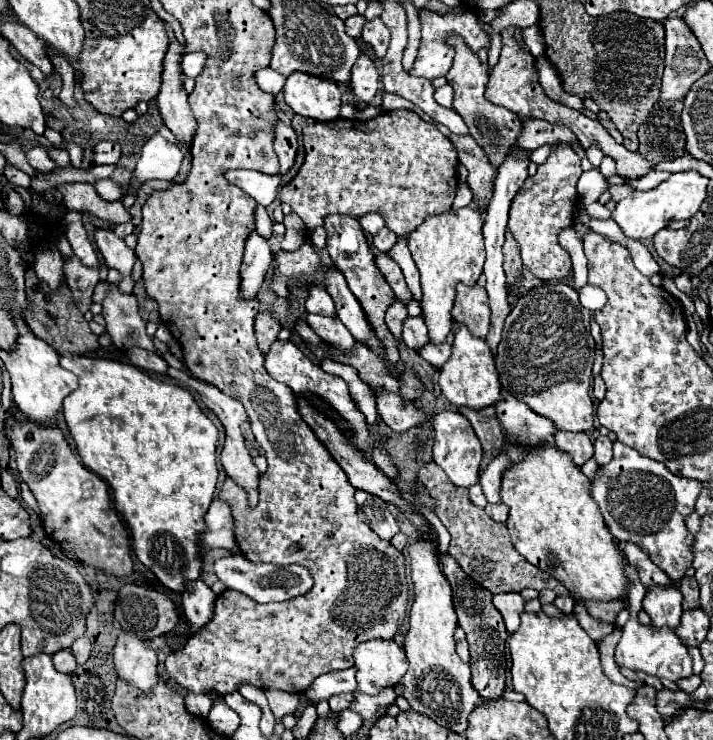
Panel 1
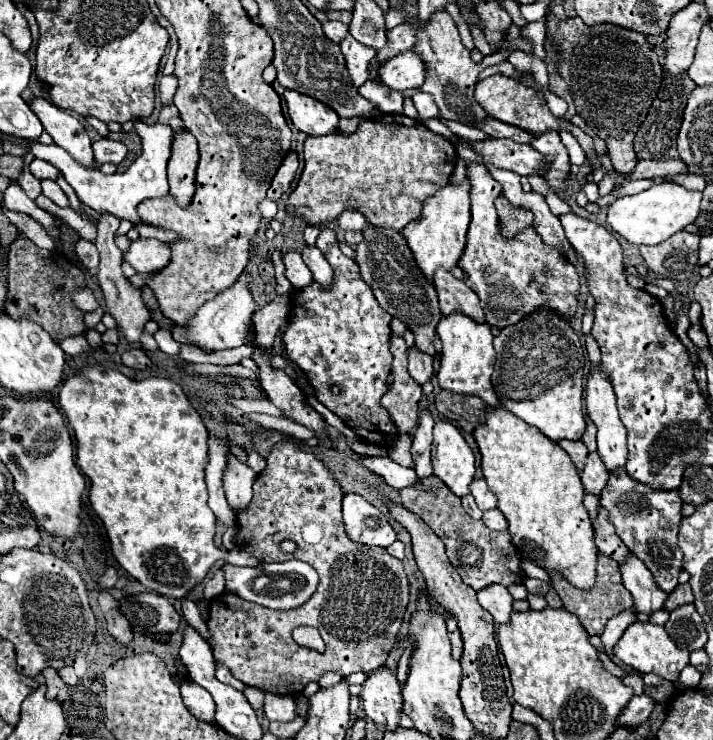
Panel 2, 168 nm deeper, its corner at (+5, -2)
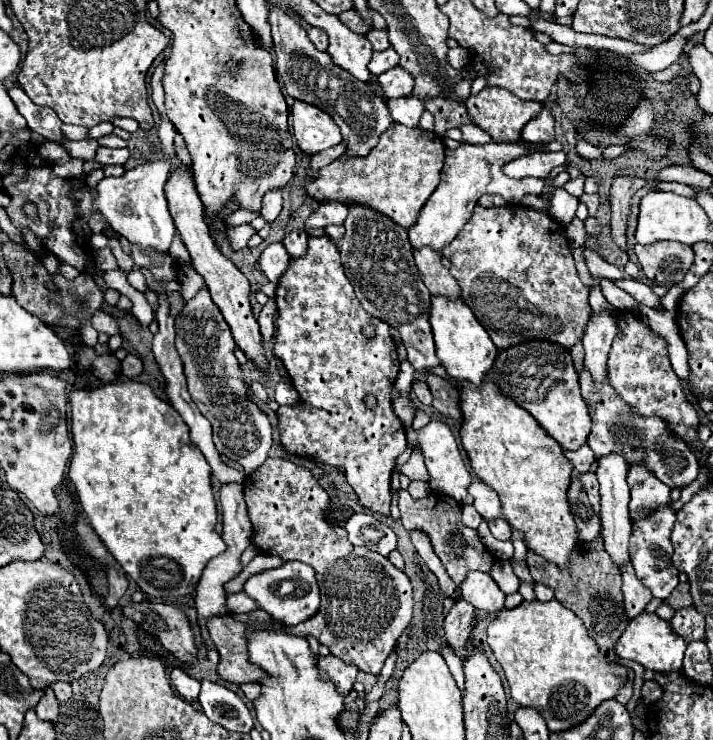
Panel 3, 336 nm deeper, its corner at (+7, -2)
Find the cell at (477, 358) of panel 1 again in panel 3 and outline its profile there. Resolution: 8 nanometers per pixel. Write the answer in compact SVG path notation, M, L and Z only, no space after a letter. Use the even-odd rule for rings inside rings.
M446 296L430 298L430 326L436 342L436 356L442 360L446 372L456 380L468 380L476 386L482 384L484 374L492 368L492 362L498 354L498 348L490 340L488 332L476 320L474 312L462 300L450 300Z

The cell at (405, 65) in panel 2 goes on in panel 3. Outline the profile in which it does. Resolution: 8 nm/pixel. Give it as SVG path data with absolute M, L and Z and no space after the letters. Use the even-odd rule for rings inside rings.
M390 68L384 74L378 76L378 84L384 90L386 98L402 98L402 96L410 96L412 88L414 88L414 78L410 78L410 74L402 68Z

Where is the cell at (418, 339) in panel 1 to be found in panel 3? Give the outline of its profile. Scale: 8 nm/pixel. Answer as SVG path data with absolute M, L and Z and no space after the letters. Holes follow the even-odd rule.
M414 382L412 384L412 392L416 394L416 398L424 404L424 406L430 406L432 404L432 394L428 390L428 386L424 382Z

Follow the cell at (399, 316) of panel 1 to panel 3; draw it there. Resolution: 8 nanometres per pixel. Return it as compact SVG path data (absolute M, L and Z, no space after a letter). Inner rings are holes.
M396 396L392 400L394 412L400 418L400 422L404 424L404 428L412 426L412 418L414 418L414 410L412 410L412 398L404 398L404 396Z

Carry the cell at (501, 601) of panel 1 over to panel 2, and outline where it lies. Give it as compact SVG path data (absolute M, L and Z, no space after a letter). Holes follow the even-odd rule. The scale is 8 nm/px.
M488 586L484 590L478 592L478 602L482 604L484 610L488 610L494 618L496 624L508 624L510 622L510 614L512 614L512 602L514 598L510 596L510 592L500 586Z

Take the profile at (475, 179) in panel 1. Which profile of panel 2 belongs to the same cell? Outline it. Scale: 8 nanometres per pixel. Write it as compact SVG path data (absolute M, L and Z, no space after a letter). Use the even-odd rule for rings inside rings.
M468 162L468 182L472 222L468 228L466 250L460 258L460 268L468 274L466 284L480 298L486 324L504 328L516 324L522 316L540 306L548 306L570 318L576 312L576 296L580 292L580 274L576 272L576 266L570 264L558 250L546 246L532 226L510 240L500 234L494 200L502 194L502 186L492 178L484 164ZM544 268L548 268L548 272L544 272Z

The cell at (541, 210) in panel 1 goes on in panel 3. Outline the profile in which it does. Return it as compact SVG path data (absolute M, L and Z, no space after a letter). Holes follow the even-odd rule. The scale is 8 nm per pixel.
M548 106L540 110L536 118L532 118L524 128L522 128L522 140L524 142L536 142L536 144L546 144L554 142L554 116Z

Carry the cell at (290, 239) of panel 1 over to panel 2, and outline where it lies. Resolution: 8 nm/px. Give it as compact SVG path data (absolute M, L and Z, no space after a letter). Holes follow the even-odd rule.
M275 250L272 254L272 262L275 265L275 292L278 295L285 295L288 294L290 290L293 289L290 281L285 277L285 266L281 259L282 253L279 250Z

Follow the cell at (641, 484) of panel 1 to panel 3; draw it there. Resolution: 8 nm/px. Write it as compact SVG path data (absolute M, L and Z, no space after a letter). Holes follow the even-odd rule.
M662 506L648 518L634 522L632 526L634 538L630 538L630 562L636 570L636 576L646 588L650 588L652 596L660 600L666 600L678 586L678 570L672 564L672 544L670 544L672 526L674 526L674 510L670 510L670 506Z

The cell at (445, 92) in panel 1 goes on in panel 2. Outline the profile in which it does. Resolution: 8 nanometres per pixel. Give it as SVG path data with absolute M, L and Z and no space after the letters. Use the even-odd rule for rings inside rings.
M418 92L412 96L412 102L420 114L422 120L428 120L428 118L436 118L438 116L438 106L434 102L434 98L426 92Z

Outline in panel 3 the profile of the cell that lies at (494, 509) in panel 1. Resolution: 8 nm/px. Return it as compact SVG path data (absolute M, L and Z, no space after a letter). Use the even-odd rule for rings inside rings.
M498 518L498 520L490 520L490 532L494 538L498 540L510 540L510 534L512 534L512 528L506 520Z

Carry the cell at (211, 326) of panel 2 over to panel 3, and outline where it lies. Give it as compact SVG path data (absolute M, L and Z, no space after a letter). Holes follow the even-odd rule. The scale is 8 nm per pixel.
M202 288L176 318L176 350L184 364L184 374L188 378L188 392L198 406L198 410L212 424L212 438L216 450L238 462L246 474L254 472L268 458L272 446L272 428L268 416L250 400L248 386L240 364L234 356L232 332L220 314L218 306L212 302L206 288Z

